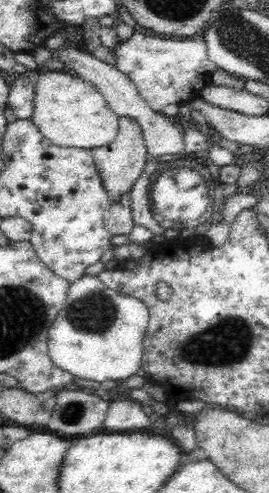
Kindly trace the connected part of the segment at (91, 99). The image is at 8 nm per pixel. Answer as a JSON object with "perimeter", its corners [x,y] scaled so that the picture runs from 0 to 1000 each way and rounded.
{"perimeter":[[[242,142],[178,144],[130,168],[112,241],[160,278],[208,296],[338,304],[398,296],[435,278],[442,237],[383,189],[286,150]]]}

